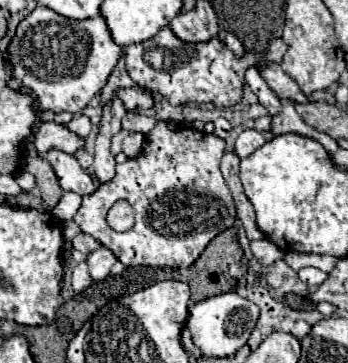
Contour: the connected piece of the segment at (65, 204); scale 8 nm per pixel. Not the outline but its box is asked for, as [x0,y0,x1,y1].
[52,193,82,221]

